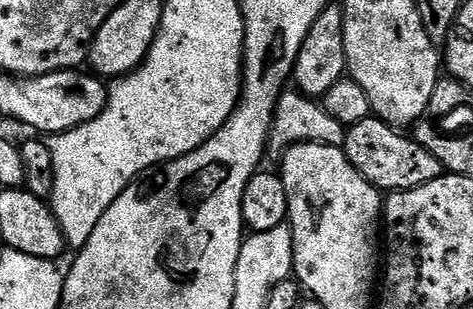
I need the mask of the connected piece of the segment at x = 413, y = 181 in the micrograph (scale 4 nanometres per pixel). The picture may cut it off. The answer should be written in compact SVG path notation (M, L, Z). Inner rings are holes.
M369 116L358 124L347 127L342 147L344 155L354 164L358 173L381 192L413 190L430 180L440 178L446 173L442 164L416 142L415 137L406 135L397 127L387 126L381 118Z

